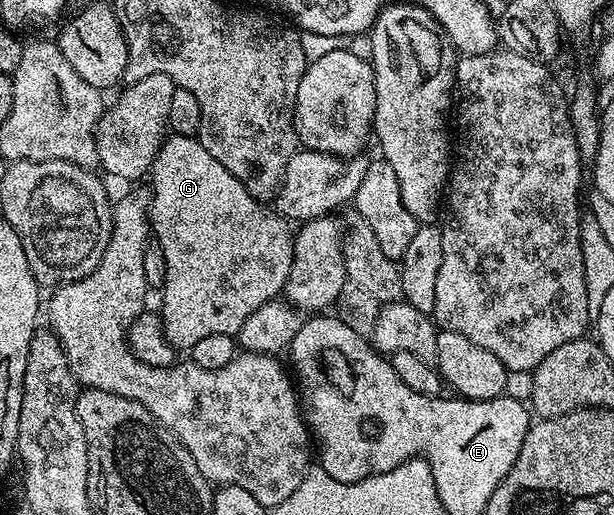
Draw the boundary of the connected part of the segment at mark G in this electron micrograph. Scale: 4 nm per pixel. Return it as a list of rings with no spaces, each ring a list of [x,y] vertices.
[[[180,133],[168,136],[152,161],[149,170],[150,179],[153,195],[151,194],[149,199],[149,223],[152,227],[152,234],[165,255],[165,267],[167,268],[161,286],[161,292],[163,292],[161,316],[165,339],[176,351],[189,351],[193,347],[193,343],[205,339],[205,335],[238,334],[240,327],[245,323],[245,319],[249,319],[249,315],[253,315],[253,311],[257,311],[257,307],[276,300],[283,293],[293,263],[295,238],[292,226],[268,206],[267,210],[263,206],[266,204],[260,198],[254,197],[241,183],[241,179],[237,179],[237,175],[229,175],[229,170],[222,163],[217,163],[217,159],[213,159],[213,155],[209,155],[209,151],[205,151],[205,147],[200,143],[198,136],[186,137]]]

